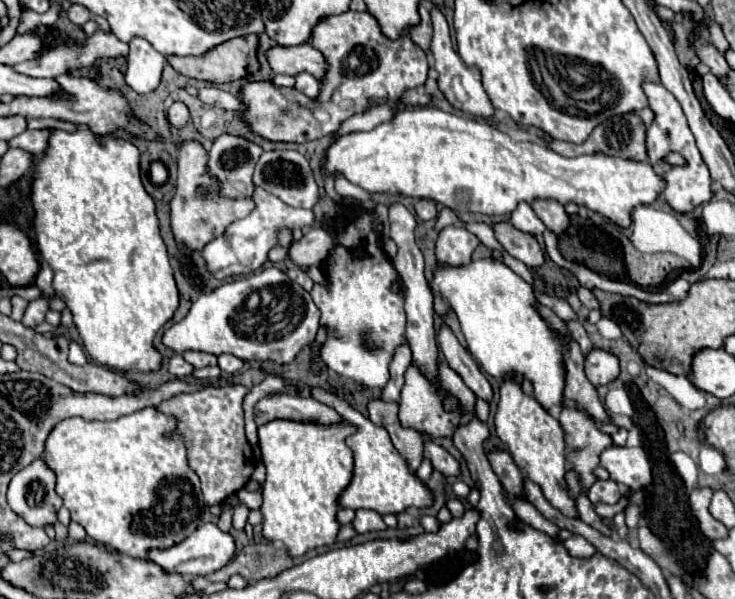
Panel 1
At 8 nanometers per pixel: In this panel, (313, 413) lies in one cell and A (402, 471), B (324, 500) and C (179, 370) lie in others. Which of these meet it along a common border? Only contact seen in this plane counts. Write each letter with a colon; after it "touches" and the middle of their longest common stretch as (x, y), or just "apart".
A: touches (328, 405)
B: touches (301, 421)
C: apart

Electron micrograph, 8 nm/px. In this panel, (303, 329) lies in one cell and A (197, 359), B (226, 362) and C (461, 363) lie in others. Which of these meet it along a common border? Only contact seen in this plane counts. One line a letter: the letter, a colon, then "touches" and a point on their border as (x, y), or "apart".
A: touches (199, 350)
B: touches (232, 354)
C: apart

